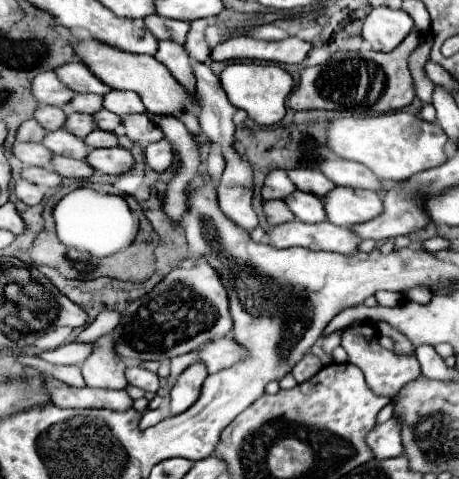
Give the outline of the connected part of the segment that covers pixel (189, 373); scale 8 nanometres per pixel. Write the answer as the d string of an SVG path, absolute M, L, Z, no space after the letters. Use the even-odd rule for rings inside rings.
M195 363L179 375L175 387L171 389L171 403L169 403L171 415L179 415L181 411L189 409L193 401L197 401L205 377L207 377L207 369L203 363Z

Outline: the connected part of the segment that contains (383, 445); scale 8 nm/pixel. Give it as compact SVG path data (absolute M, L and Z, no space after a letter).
M391 417L389 421L377 425L367 435L367 443L373 449L375 457L399 457L405 453L399 423L401 423L399 417Z

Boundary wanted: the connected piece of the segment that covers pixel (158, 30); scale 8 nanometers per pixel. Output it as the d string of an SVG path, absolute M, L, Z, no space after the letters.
M147 15L145 19L145 27L161 41L161 39L169 39L175 41L179 45L183 45L189 23L187 21L177 21L177 19L165 19L159 15Z

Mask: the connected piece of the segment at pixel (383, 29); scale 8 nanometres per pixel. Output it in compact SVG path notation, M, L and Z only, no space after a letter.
M377 7L363 25L363 39L371 43L373 51L393 51L413 29L413 19L401 9Z

